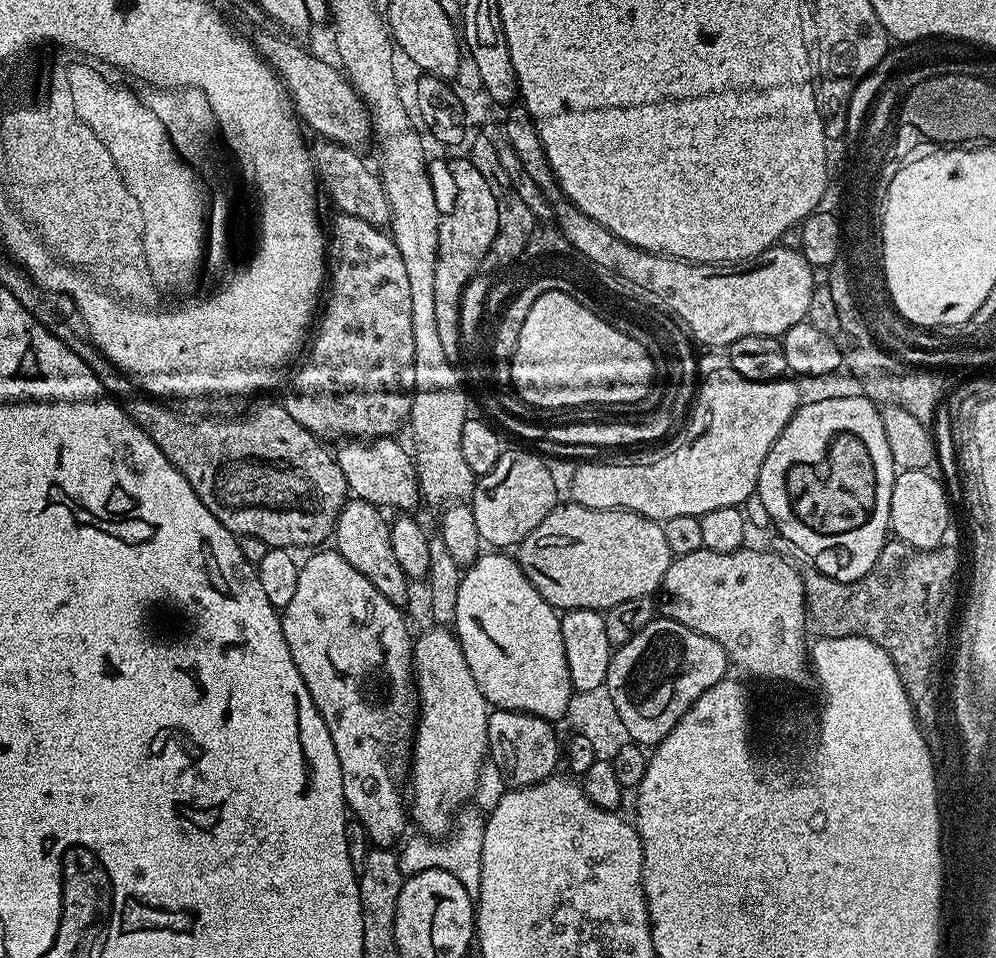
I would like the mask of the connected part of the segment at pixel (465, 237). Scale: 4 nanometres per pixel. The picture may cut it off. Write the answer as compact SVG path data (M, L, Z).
M471 159L456 160L452 164L452 184L456 187L456 201L452 209L445 211L440 217L438 226L438 254L434 262L434 311L438 313L438 335L442 338L442 350L446 350L446 358L452 361L452 348L460 348L459 342L459 312L460 299L468 290L468 284L472 282L481 267L479 256L488 247L488 241L496 234L497 203L494 200L494 190L490 190L490 182L478 174L478 170L472 165Z

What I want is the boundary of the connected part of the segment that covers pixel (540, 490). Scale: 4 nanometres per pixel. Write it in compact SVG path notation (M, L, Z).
M524 448L501 451L498 462L494 462L494 470L475 481L470 497L478 534L481 541L492 550L515 549L557 503L558 493L550 478L545 457L535 456Z

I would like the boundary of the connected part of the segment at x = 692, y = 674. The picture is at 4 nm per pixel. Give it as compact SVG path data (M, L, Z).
M653 618L646 626L642 626L642 630L638 630L638 634L634 634L634 638L630 638L630 642L613 651L604 685L609 688L615 709L629 731L630 741L641 746L655 746L664 741L666 734L670 734L686 710L690 710L692 703L702 698L710 686L725 679L729 672L730 661L726 650L722 650L714 638L706 638L706 634L698 634L682 626L682 622Z

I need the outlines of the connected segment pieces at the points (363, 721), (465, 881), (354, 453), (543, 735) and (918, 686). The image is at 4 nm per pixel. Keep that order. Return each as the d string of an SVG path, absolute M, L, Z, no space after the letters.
M324 550L313 551L311 553L313 556L300 564L298 591L294 594L294 599L290 601L290 606L286 606L282 610L280 618L282 634L286 638L286 646L290 646L290 658L294 658L294 666L298 666L298 674L302 674L302 682L306 682L306 690L310 690L310 698L314 702L314 706L318 710L318 714L322 714L322 718L326 722L326 730L330 730L334 750L338 750L338 766L342 766L342 786L344 787L344 803L347 811L358 822L362 822L369 841L375 847L392 848L401 843L402 837L400 838L400 835L403 834L404 827L409 827L410 824L410 812L406 807L405 797L404 800L400 797L400 788L396 785L395 774L392 773L392 756L400 756L403 752L405 755L409 751L410 741L413 739L418 719L418 693L413 677L410 675L414 640L411 635L408 637L408 624L404 621L403 614L400 613L403 611L397 605L390 603L374 586L374 582L370 582L370 578L358 574L358 570L354 570L354 566L350 566L350 562L346 562L346 558L341 552L320 551Z
M461 811L454 822L453 830L441 840L435 840L422 834L403 843L399 851L399 869L404 876L410 877L422 870L438 868L446 870L461 882L466 892L474 898L479 897L482 880L482 835L484 835L484 820L474 811Z
M352 438L334 455L342 474L348 483L349 493L357 500L365 500L381 510L412 510L416 503L421 503L419 478L416 475L416 462L413 453L403 448L396 438L381 438L367 442Z
M498 708L488 714L488 756L496 763L496 768L509 780L512 788L525 788L548 779L557 771L556 763L562 760L562 740L556 737L553 721L543 720L529 712L515 712Z
M892 538L884 545L878 554L874 566L862 578L854 582L842 583L830 578L826 574L815 570L803 573L804 597L808 607L808 622L811 631L817 637L850 638L861 636L886 650L898 670L898 678L912 704L917 721L927 726L936 720L936 675L940 672L940 659L944 656L944 639L948 636L950 616L930 616L926 610L926 596L924 596L924 568L930 568L928 551L922 548L912 548L903 544L901 540Z

